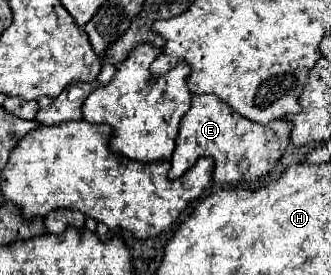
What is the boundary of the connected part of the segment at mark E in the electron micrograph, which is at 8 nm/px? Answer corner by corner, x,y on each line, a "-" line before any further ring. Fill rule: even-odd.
195,95
191,99
191,109
185,113
179,125
177,147
171,157
169,179
179,179
187,169
191,169
199,157
211,157
215,161
213,181
215,183
253,183
275,169
281,161
291,135
291,123
287,119
277,119
273,123
261,125
241,117
217,95
-
245,159
249,165
239,169
239,161

